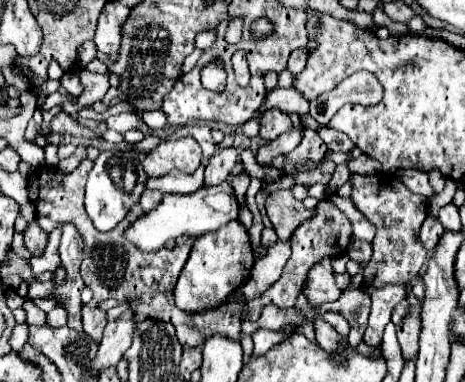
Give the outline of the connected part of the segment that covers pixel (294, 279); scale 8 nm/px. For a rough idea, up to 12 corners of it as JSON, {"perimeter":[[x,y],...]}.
{"perimeter":[[321,200],[317,216],[293,232],[293,254],[247,320],[263,306],[291,308],[309,268],[345,254],[353,230],[335,206]]}

